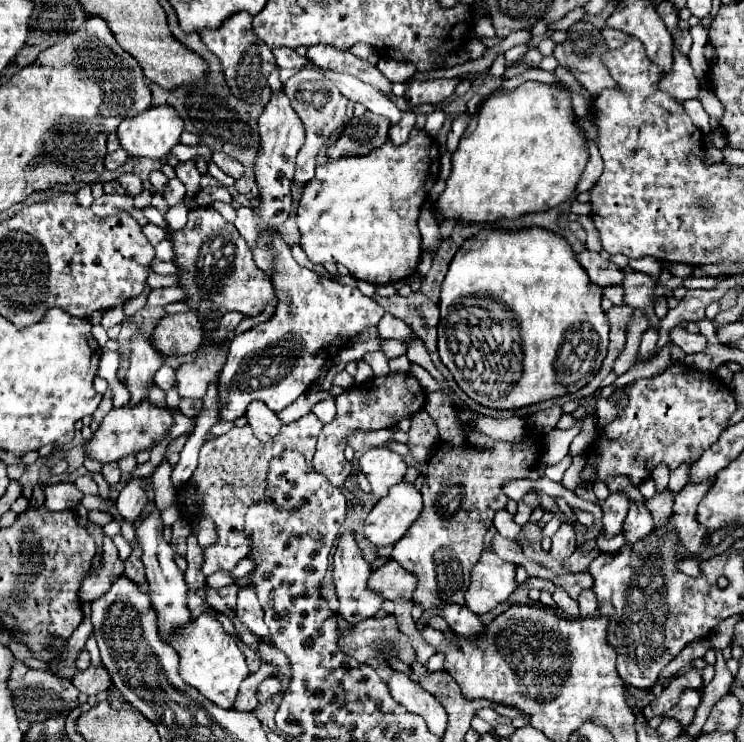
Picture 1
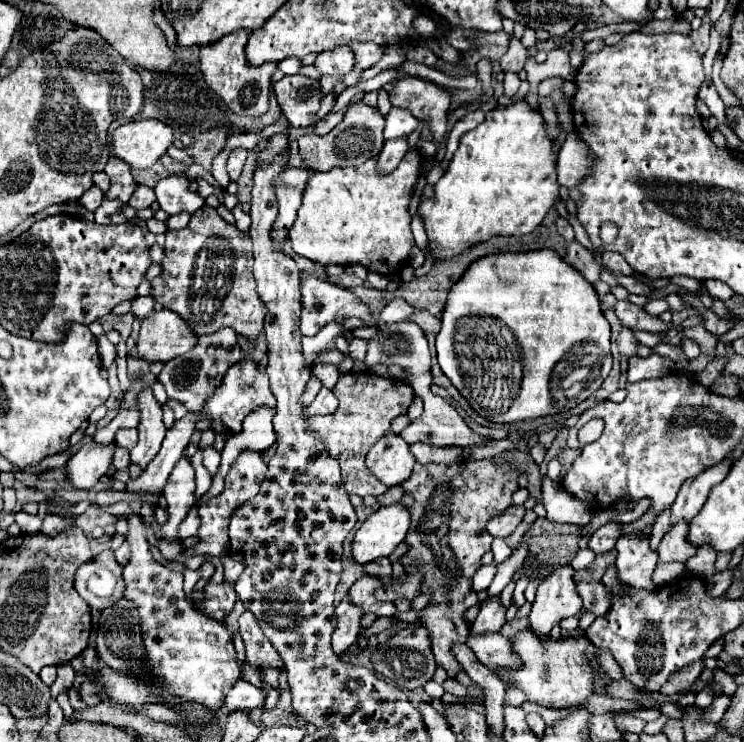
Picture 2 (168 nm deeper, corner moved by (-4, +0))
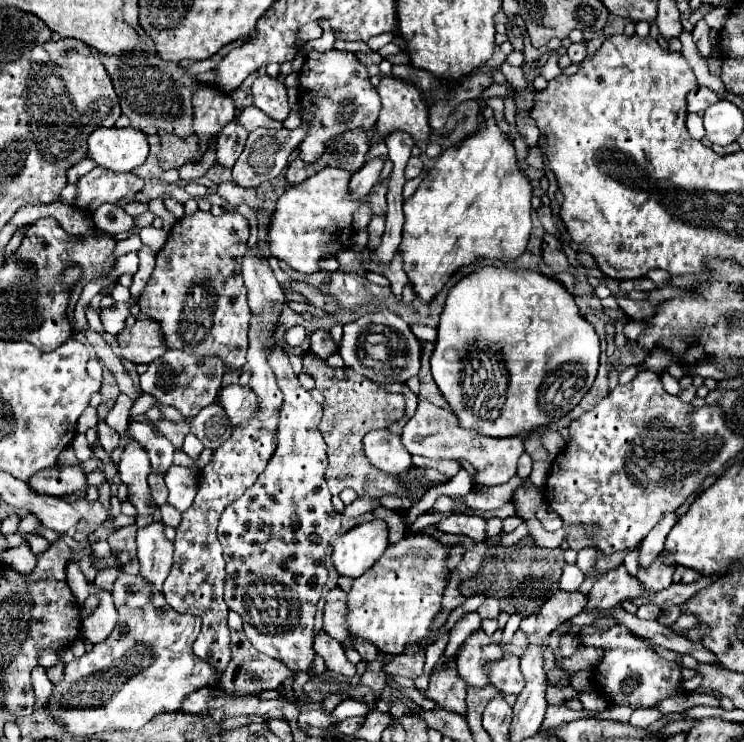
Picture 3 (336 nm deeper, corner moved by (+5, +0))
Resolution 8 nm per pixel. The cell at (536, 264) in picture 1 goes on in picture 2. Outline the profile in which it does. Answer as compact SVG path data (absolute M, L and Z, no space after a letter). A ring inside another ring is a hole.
M554 250L494 254L470 264L448 294L442 310L442 330L436 336L436 350L442 372L466 398L470 408L496 424L566 412L590 398L612 368L610 324L600 310L600 300L592 284L574 272ZM508 334L514 336L512 344L506 342ZM582 344L596 346L590 360L586 362L588 354L580 354L576 362L570 362L572 352Z

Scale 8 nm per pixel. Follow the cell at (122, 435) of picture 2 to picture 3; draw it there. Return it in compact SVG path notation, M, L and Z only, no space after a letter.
M119 394L113 410L107 414L105 422L111 430L115 430L119 436L125 436L125 430L127 430L127 422L129 422L129 410L133 406L133 400L125 394Z

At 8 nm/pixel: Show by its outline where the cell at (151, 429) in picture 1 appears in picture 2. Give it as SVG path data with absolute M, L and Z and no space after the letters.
M96 442L84 444L66 464L66 476L72 488L76 490L90 490L96 486L100 476L106 474L116 444L100 446Z

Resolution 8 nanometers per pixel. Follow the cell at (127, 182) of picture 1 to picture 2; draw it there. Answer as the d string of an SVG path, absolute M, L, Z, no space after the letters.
M138 186L128 204L138 210L138 208L150 208L150 204L152 204L154 200L156 200L156 196L154 196L154 190L152 190L152 188L148 188L148 186Z

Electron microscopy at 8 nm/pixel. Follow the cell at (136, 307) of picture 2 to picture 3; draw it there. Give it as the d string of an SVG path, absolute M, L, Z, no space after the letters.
M135 300L125 302L125 304L115 302L111 308L101 310L99 316L101 316L101 322L103 322L105 332L109 332L109 334L119 334L119 332L123 330L125 320L127 320L127 316L131 314L129 310L131 310L131 304L133 304L133 302L135 302Z

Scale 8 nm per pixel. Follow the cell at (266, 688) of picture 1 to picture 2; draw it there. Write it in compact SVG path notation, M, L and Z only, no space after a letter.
M238 680L234 684L234 688L230 690L230 694L224 698L220 710L216 712L216 716L224 716L224 714L230 714L234 710L246 710L250 712L252 708L264 704L264 692L256 686L252 686L250 682L246 680Z

